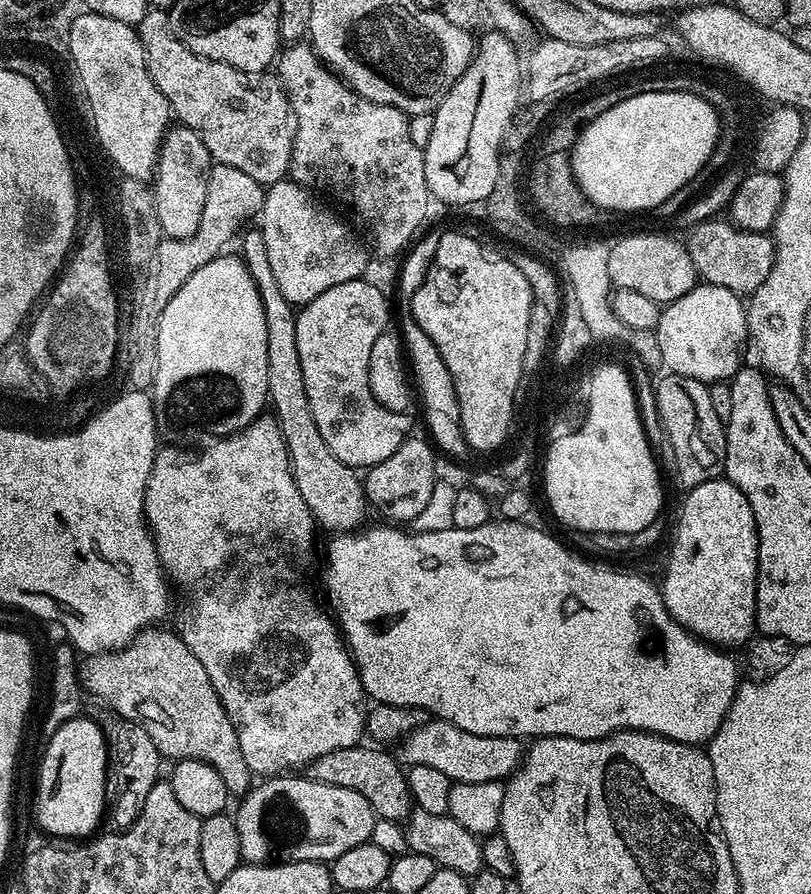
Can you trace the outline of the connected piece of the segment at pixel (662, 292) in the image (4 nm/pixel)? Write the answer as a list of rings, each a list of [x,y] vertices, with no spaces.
[[[640,232],[637,236],[624,236],[609,247],[610,278],[616,288],[638,290],[646,298],[654,298],[661,306],[673,304],[698,283],[698,275],[687,247],[668,236],[656,232]]]

